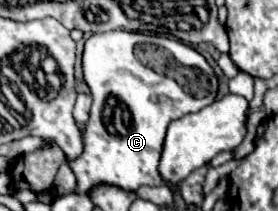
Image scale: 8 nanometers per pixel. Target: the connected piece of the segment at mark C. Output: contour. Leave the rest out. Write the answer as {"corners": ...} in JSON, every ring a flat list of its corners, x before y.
{"corners":[[112,30,102,34,92,34,84,42,82,54,82,72,84,82,92,94,92,110,90,120,84,130,84,152,80,158,68,162,78,178,78,190,88,194,92,186,106,182,116,184,124,190,138,190,142,184,146,186,162,186,166,184,158,174,158,162,162,154,162,144,166,136,166,128,172,120,182,118,184,114,198,112,204,106,216,100,218,80,204,60,192,46,182,44,180,40,128,32,128,30]]}

